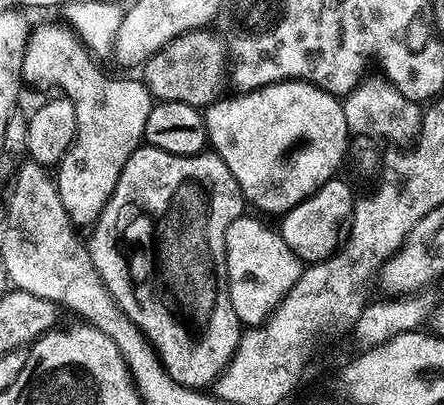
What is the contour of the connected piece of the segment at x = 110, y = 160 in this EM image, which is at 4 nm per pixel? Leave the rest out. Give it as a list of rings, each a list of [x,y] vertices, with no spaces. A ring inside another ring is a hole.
[[[43,22],[32,29],[25,48],[23,81],[29,87],[36,86],[39,90],[47,90],[56,86],[73,104],[77,112],[77,128],[75,140],[67,149],[67,154],[57,164],[57,185],[62,204],[76,227],[90,227],[98,220],[101,211],[115,194],[117,180],[129,160],[129,156],[144,141],[145,120],[149,120],[149,112],[153,105],[151,93],[138,77],[110,78],[95,62],[87,45],[74,29],[58,26],[55,22]]]

